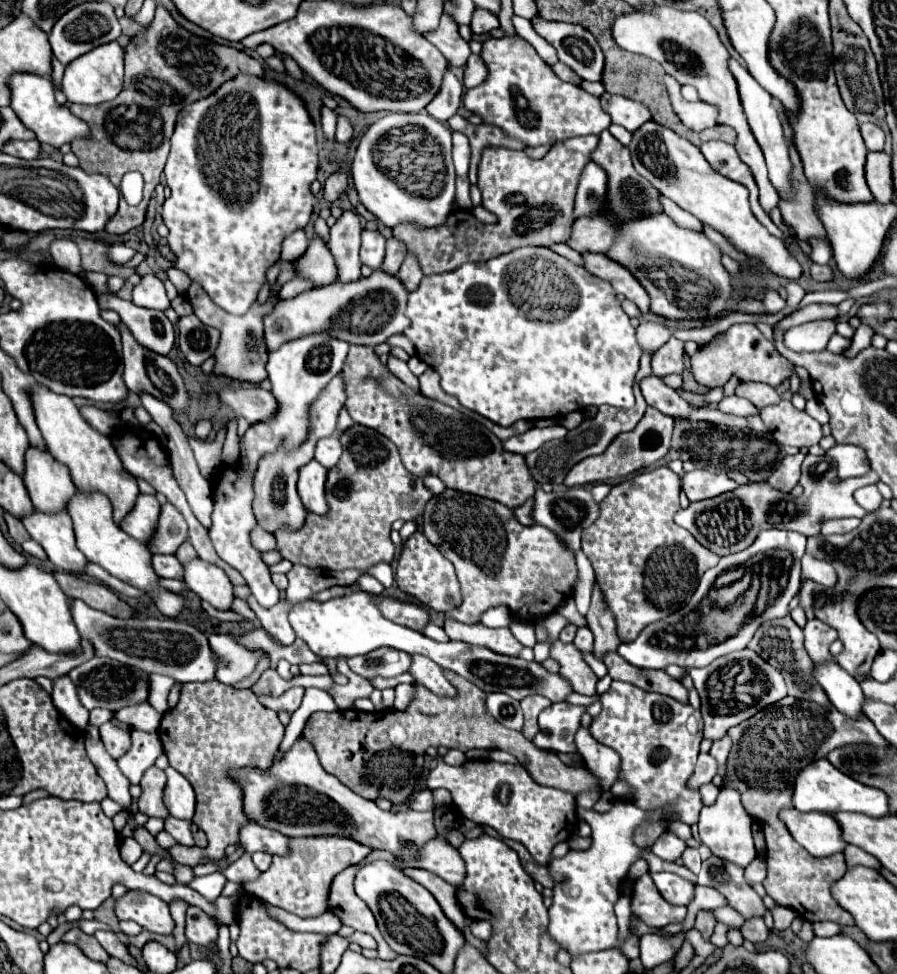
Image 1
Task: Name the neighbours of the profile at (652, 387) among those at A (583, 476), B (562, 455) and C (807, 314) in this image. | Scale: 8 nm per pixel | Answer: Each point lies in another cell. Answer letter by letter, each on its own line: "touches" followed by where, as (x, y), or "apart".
A: touches (661, 411)
B: touches (641, 395)
C: apart

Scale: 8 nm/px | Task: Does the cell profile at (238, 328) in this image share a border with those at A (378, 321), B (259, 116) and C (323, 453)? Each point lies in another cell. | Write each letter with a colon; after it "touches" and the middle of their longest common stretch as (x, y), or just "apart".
A: touches (263, 329)
B: touches (217, 304)
C: apart

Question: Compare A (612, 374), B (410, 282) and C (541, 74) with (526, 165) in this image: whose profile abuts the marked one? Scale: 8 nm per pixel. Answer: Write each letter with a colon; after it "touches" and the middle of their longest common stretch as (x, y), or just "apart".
A: touches (486, 260)
B: touches (417, 263)
C: touches (575, 136)

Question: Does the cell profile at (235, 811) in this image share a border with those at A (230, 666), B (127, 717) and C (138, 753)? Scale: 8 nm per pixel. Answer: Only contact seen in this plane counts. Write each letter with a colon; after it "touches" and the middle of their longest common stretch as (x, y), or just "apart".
A: touches (222, 682)
B: touches (159, 722)
C: touches (161, 742)

